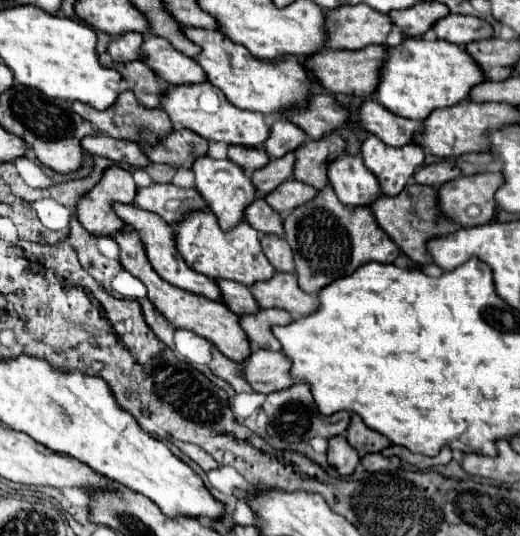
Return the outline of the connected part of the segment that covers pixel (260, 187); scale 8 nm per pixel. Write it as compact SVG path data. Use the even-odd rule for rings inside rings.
M290 151L280 159L270 159L268 165L250 175L250 181L254 183L256 191L264 197L266 193L274 191L286 177L292 175L292 165L294 165L294 153Z

